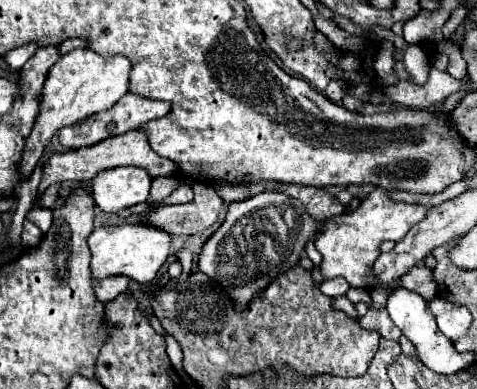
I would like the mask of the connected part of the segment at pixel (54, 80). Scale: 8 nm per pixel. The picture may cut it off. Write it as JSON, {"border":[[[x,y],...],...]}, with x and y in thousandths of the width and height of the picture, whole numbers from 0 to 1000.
{"border":[[[155,126],[143,141],[126,147],[117,157],[96,198],[96,213],[88,224],[88,265],[80,306],[67,326],[63,352],[55,357],[55,378],[46,393],[42,440],[50,455],[59,455],[80,409],[88,404],[88,388],[96,383],[101,362],[113,352],[113,342],[138,321],[159,321],[210,285],[231,280],[256,244],[268,239],[268,203],[273,203],[273,157],[256,141],[243,147],[214,147],[197,136],[193,126]]]}

